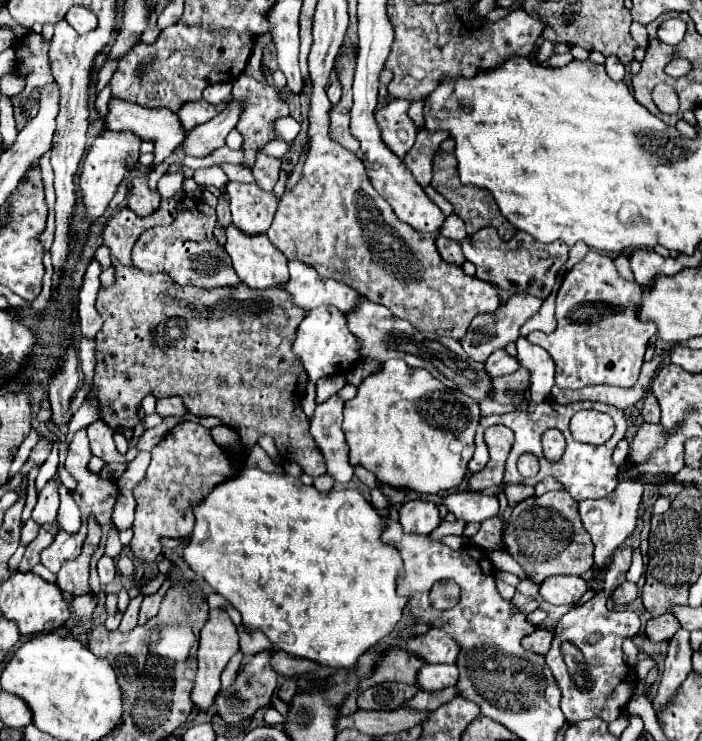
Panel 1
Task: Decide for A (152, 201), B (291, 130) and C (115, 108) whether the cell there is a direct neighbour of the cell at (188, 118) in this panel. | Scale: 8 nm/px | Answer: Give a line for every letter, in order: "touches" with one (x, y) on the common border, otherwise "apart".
A: apart
B: apart
C: touches (180, 121)

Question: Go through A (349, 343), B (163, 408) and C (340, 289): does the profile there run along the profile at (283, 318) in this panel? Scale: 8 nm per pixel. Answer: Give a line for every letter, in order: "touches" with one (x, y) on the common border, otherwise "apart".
A: touches (293, 341)
B: touches (181, 400)
C: touches (290, 299)

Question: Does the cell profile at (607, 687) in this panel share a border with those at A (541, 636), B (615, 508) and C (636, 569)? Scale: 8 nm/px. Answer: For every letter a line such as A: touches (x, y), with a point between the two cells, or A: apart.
A: touches (550, 642)
B: touches (607, 564)
C: touches (630, 563)

